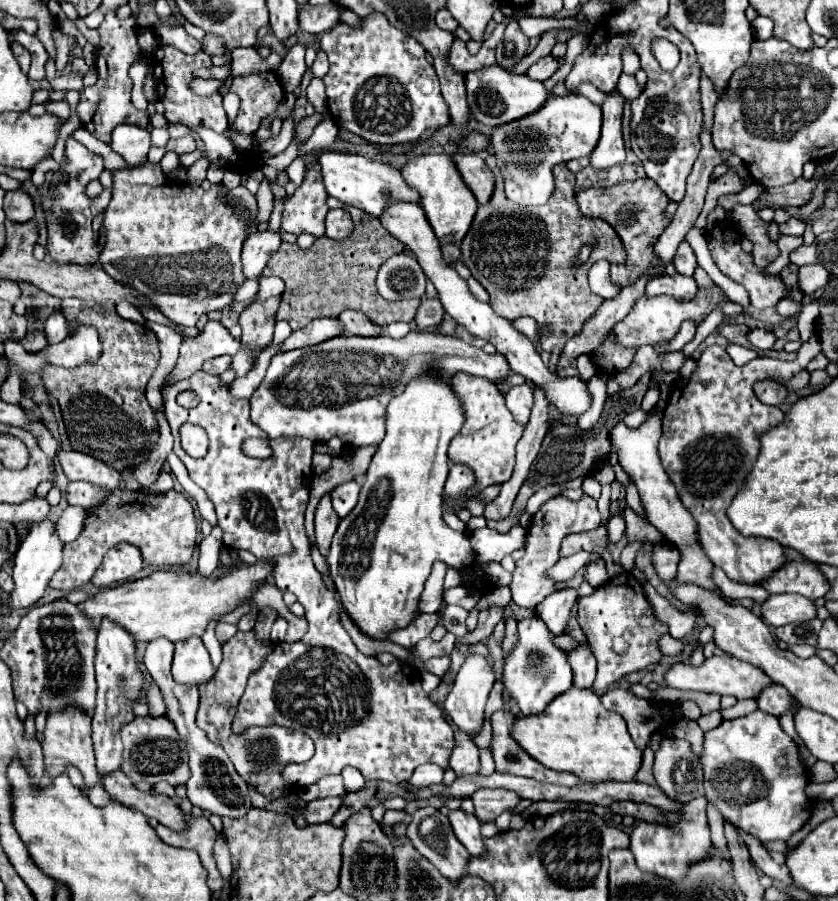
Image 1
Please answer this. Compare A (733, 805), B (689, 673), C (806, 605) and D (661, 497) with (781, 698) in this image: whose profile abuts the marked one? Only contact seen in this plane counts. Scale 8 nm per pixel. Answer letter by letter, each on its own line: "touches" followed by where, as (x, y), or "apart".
A: touches (768, 713)
B: touches (762, 690)
C: apart
D: apart

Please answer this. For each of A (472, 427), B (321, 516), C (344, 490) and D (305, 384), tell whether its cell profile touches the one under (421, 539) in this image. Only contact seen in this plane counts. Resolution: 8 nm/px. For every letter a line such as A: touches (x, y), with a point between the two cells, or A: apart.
A: touches (464, 415)
B: touches (333, 538)
C: touches (354, 506)
D: touches (402, 391)

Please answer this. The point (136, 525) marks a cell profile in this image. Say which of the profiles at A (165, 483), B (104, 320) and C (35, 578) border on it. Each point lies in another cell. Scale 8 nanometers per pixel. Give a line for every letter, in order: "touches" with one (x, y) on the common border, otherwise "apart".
A: touches (157, 493)
B: touches (92, 455)
C: touches (59, 565)

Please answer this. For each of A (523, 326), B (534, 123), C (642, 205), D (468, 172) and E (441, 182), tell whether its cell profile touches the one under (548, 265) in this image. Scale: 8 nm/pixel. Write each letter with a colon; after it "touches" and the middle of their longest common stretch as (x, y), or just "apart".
A: touches (526, 316)
B: touches (515, 201)
C: touches (611, 226)
D: touches (493, 185)
E: touches (470, 224)

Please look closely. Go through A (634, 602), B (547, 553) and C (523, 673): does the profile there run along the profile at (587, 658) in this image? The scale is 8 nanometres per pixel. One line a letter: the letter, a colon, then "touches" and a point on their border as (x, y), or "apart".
A: touches (596, 662)
B: apart
C: touches (571, 669)

